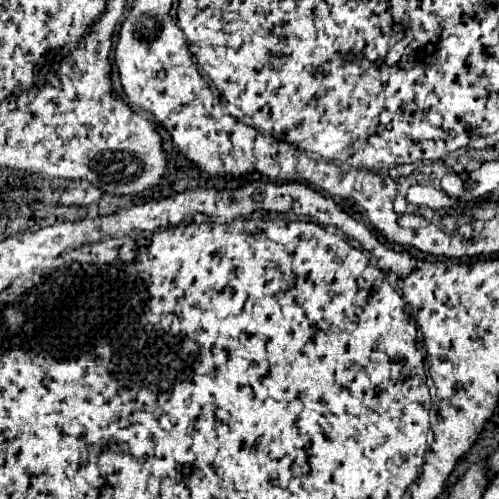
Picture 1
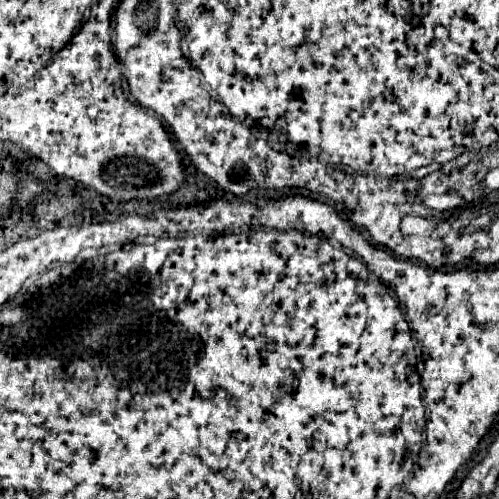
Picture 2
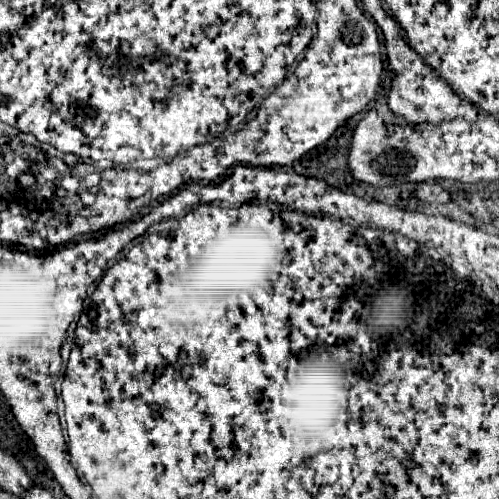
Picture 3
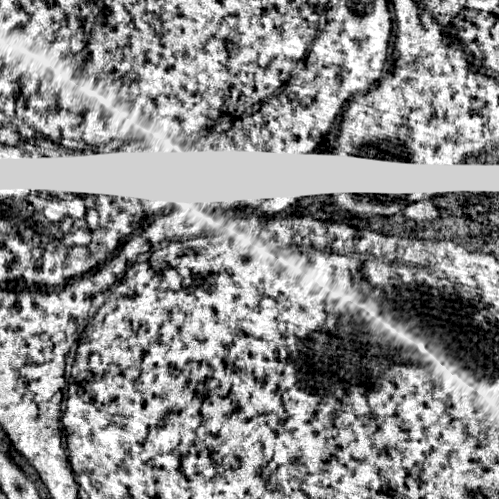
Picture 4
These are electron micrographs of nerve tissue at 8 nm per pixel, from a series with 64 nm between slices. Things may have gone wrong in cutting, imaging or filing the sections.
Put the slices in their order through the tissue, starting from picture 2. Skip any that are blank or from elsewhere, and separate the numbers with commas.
2, 4, 1, 3

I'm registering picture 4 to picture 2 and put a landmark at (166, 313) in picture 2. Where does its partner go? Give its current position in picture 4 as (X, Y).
(324, 322)

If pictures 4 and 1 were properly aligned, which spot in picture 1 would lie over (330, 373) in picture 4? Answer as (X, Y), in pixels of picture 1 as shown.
(160, 367)

